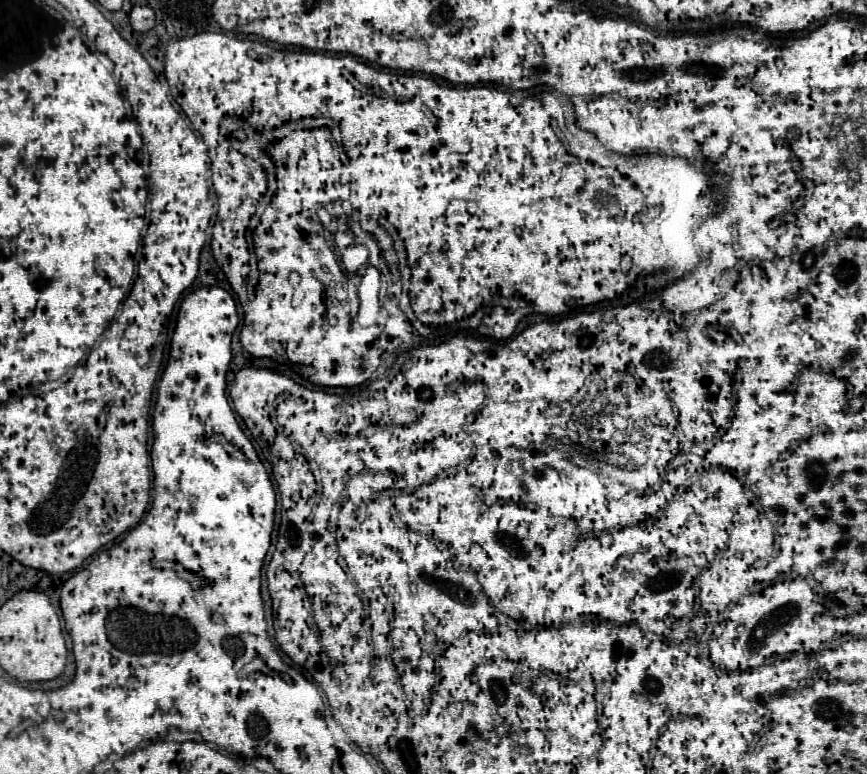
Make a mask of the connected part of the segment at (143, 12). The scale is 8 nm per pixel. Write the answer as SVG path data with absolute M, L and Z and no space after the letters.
M134 6L130 12L130 24L136 32L148 32L154 26L154 12L146 6Z

